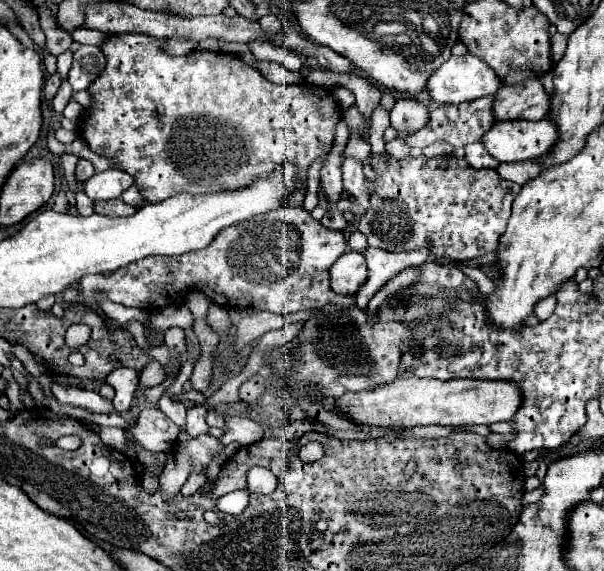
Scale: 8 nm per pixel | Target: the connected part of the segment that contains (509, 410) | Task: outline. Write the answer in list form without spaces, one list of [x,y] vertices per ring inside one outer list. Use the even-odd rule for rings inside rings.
[[[404,374],[398,380],[378,386],[368,392],[346,392],[338,398],[338,408],[354,422],[366,426],[396,426],[396,428],[414,428],[414,426],[466,426],[466,424],[496,424],[514,418],[518,412],[518,402],[522,394],[514,382],[504,380],[474,380],[474,378],[418,378],[414,374]]]

